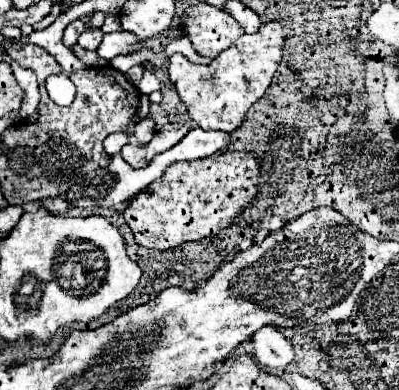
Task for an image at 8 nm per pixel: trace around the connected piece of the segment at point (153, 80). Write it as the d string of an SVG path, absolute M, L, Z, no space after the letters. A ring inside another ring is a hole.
M144 68L143 78L141 79L140 83L138 84L137 88L139 91L143 91L146 95L154 92L159 80L155 76L154 72L150 69Z

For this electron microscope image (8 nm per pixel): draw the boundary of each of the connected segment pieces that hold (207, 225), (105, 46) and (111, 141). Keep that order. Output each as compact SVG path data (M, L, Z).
M228 151L206 159L170 165L160 179L142 189L124 209L124 219L138 245L148 249L174 249L186 241L210 237L228 225L234 215L246 209L258 183L258 159L248 151Z
M118 31L118 33L106 33L100 47L97 49L99 57L111 61L114 57L122 55L131 49L137 52L137 47L141 45L138 38L130 31Z
M122 131L122 133L112 133L112 135L108 135L108 137L104 139L104 149L106 149L108 155L116 155L116 153L120 153L120 149L122 149L128 141L130 141L130 135L128 135L126 131Z

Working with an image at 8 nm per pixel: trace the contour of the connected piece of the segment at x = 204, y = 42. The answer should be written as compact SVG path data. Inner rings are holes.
M206 1L188 7L182 21L184 33L192 41L194 49L204 57L218 55L244 33L232 15L208 5Z

